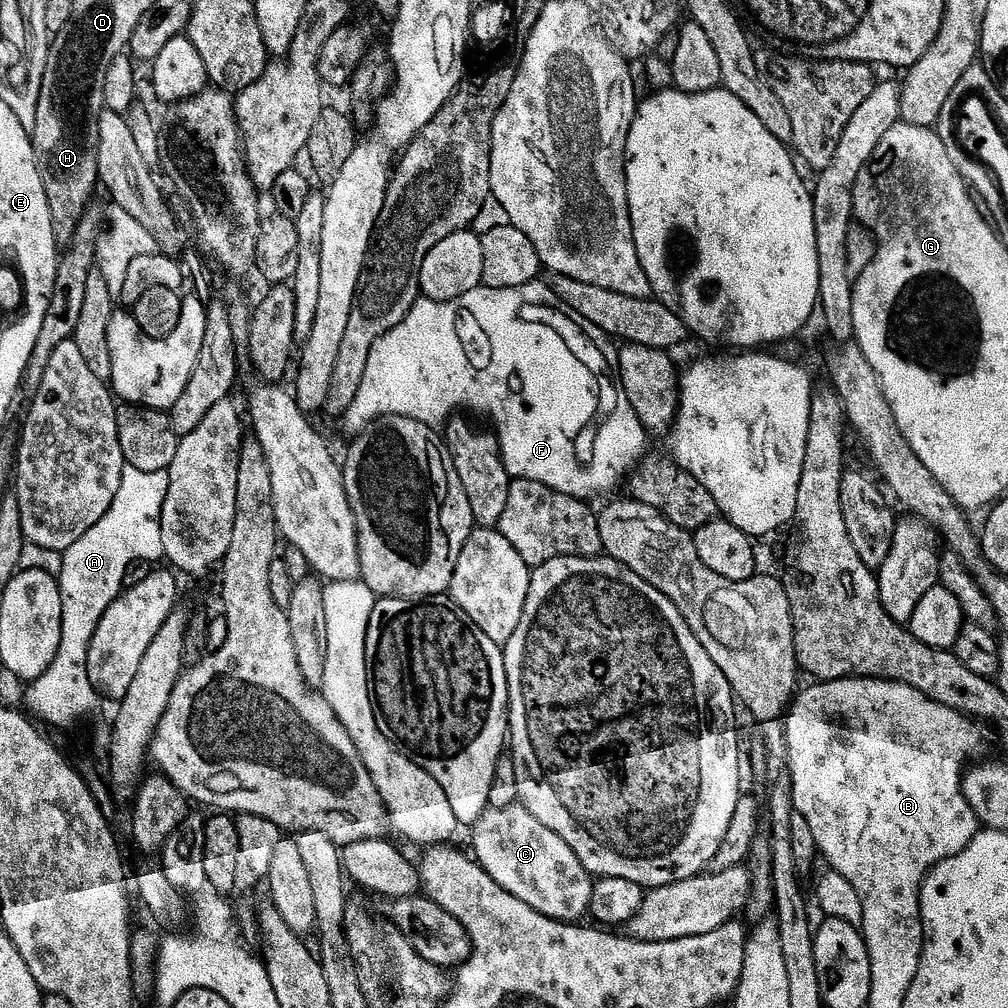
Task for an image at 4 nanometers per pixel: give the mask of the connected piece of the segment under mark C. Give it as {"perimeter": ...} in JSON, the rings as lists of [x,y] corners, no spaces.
{"perimeter":[[[513,802],[509,808],[489,807],[478,822],[471,825],[470,832],[471,855],[502,890],[514,894],[514,898],[551,920],[580,922],[583,916],[589,915],[593,877],[584,869],[574,850],[570,850],[554,830],[542,826],[523,804]]]}

